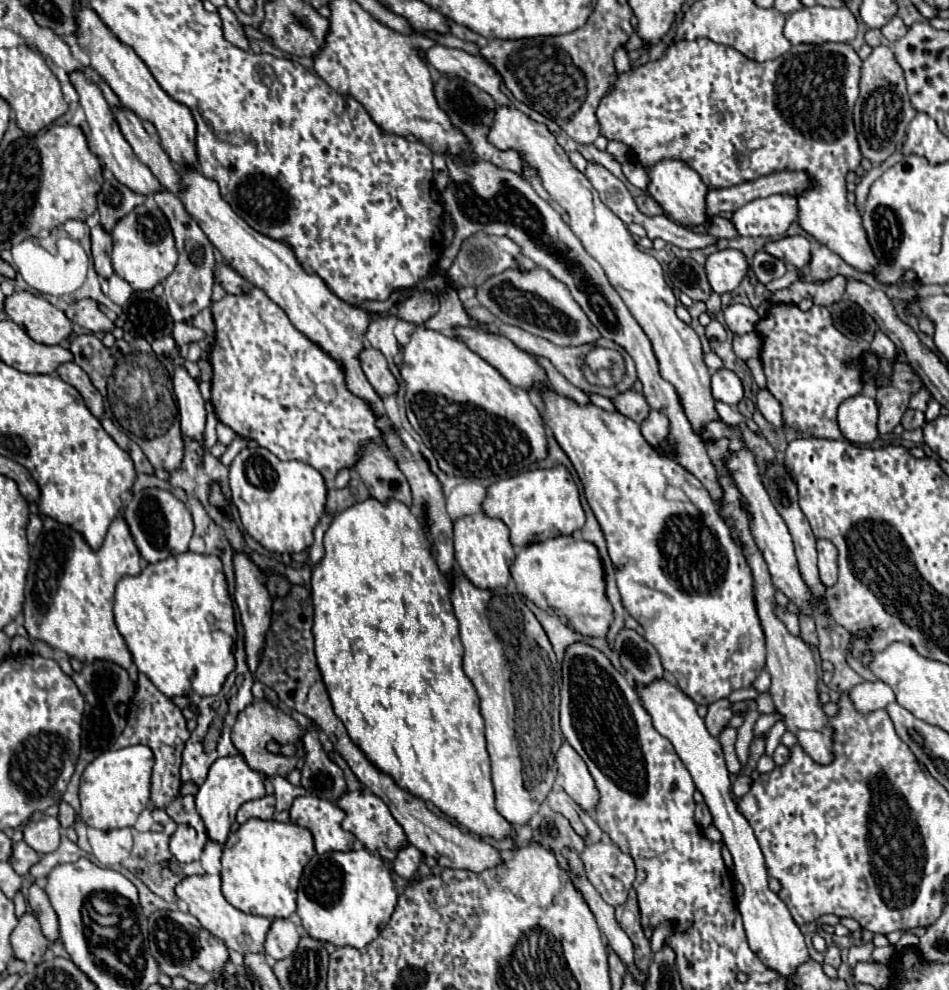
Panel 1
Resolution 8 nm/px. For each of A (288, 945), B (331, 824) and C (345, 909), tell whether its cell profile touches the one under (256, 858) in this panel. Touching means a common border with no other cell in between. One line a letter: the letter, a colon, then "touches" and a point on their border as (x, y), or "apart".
A: touches (280, 918)
B: touches (308, 830)
C: touches (299, 881)

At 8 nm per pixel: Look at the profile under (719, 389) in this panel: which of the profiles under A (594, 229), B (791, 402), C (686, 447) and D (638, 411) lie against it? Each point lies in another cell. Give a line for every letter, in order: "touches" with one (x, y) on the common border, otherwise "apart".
A: touches (710, 387)
B: apart
C: apart
D: apart

